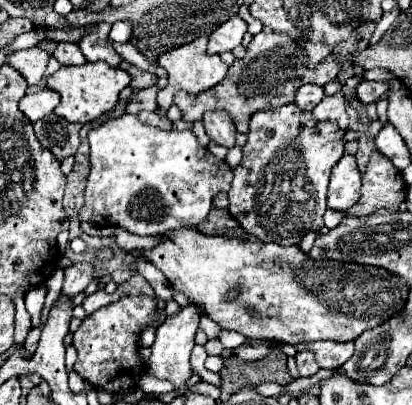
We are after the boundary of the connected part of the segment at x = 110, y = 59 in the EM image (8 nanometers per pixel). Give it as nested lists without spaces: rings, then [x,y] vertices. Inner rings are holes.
[[[99,23],[95,31],[91,31],[89,35],[85,35],[79,41],[79,47],[85,55],[87,61],[105,61],[111,67],[119,67],[119,63],[123,61],[119,53],[115,53],[113,47],[107,45],[107,35],[109,35],[111,25],[109,23]]]

